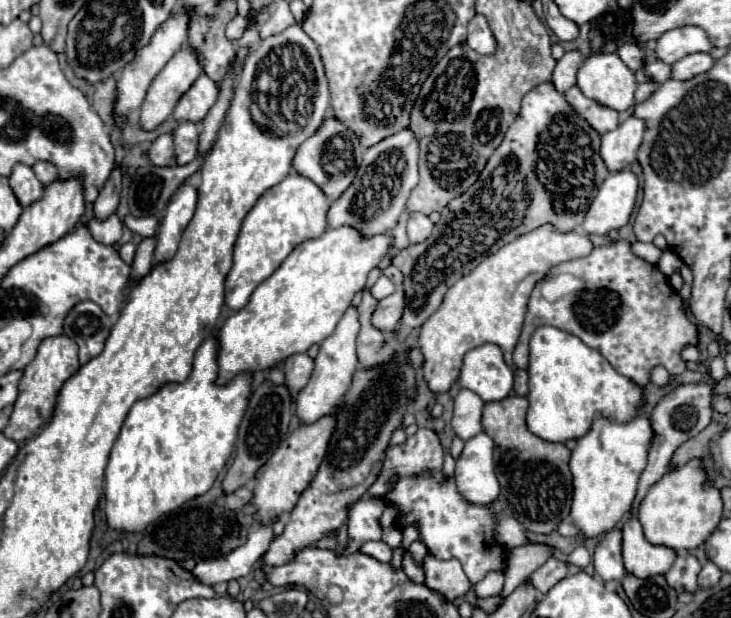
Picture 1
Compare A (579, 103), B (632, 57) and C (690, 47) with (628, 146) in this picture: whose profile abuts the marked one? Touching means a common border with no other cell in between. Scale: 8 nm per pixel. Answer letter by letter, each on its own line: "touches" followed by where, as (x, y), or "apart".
A: touches (611, 129)
B: apart
C: apart

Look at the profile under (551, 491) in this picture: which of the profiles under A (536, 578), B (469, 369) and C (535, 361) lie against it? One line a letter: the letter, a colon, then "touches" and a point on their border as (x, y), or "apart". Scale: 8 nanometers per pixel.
A: apart
B: touches (500, 400)
C: touches (535, 433)

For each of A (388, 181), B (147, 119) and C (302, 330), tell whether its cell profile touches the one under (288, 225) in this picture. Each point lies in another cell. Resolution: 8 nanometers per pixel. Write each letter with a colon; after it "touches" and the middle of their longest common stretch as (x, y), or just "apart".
A: touches (325, 215)
B: apart
C: touches (274, 270)

